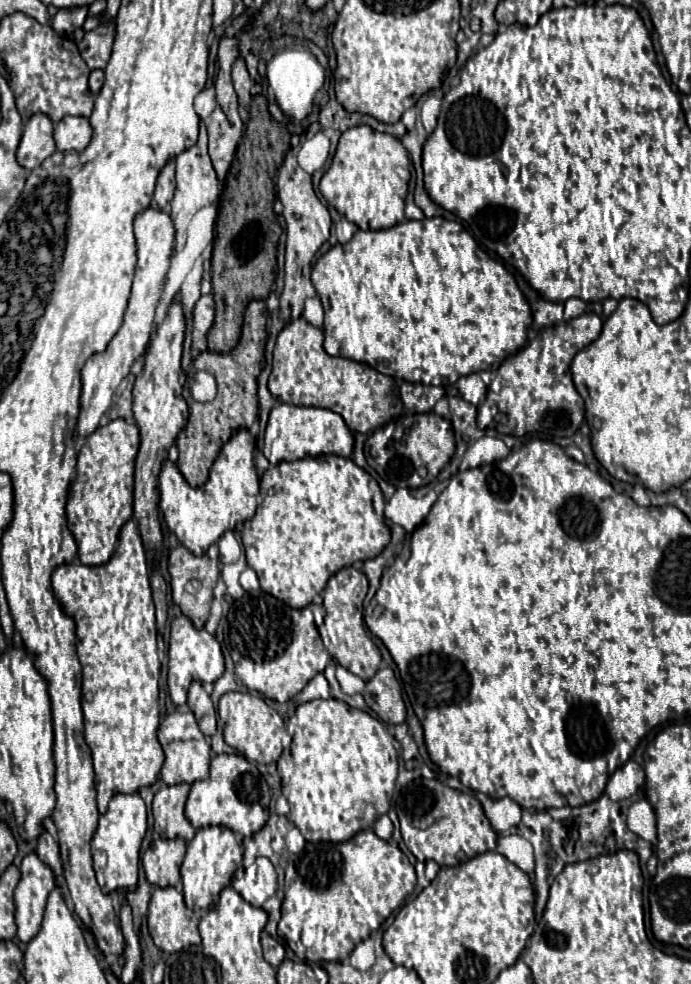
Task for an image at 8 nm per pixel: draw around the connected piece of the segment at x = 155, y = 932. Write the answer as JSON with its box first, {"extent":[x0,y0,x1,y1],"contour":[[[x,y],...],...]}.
{"extent":[147,886,201,954],"contour":[[[173,886],[153,890],[147,920],[153,942],[167,954],[201,940],[197,930],[199,918],[185,906],[183,894]]]}

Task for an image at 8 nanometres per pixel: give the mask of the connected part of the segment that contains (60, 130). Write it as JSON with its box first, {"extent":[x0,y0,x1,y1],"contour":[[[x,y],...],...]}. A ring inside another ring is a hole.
{"extent":[53,116,93,152],"contour":[[[65,116],[59,124],[55,124],[55,132],[53,132],[59,152],[67,152],[67,150],[83,152],[91,142],[91,134],[93,130],[89,120],[81,116]]]}

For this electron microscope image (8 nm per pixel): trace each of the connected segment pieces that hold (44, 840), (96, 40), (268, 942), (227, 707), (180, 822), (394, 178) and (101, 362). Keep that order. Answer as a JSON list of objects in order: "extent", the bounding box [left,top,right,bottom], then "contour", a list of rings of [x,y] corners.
[{"extent":[37,830,63,878],"contour":[[[45,830],[45,832],[39,836],[37,856],[39,856],[39,860],[43,860],[43,862],[53,870],[55,878],[61,878],[61,876],[63,876],[63,864],[61,864],[59,844],[57,844],[57,840],[49,834],[49,830]]]},{"extent":[77,22,115,70],"contour":[[[113,22],[99,24],[95,30],[87,32],[85,38],[77,44],[81,58],[87,62],[89,70],[103,70],[107,66],[115,34],[113,26],[115,26]]]},{"extent":[261,932,285,968],"contour":[[[263,932],[263,936],[261,936],[261,944],[263,944],[263,956],[265,956],[265,960],[267,960],[273,968],[277,968],[277,966],[283,962],[283,958],[285,958],[283,946],[281,946],[275,938],[271,938],[269,934],[265,934],[265,932]]]},{"extent":[219,692,292,764],"contour":[[[227,692],[219,700],[219,718],[223,722],[223,738],[241,752],[249,762],[269,764],[279,760],[282,751],[292,742],[283,718],[261,696],[251,692]]]},{"extent":[153,784,195,842],"contour":[[[173,784],[161,786],[153,798],[153,818],[155,830],[161,838],[183,836],[187,842],[195,836],[195,828],[185,816],[185,800],[189,794],[189,784]]]},{"extent":[319,126,411,230],"contour":[[[355,126],[339,138],[333,164],[323,174],[319,190],[339,214],[361,230],[391,228],[405,220],[403,206],[411,178],[409,166],[409,152],[395,136],[377,132],[371,126]]]},{"extent":[75,206,175,438],"contour":[[[149,206],[145,212],[141,212],[135,218],[135,240],[137,240],[137,268],[133,278],[133,290],[129,296],[129,306],[125,312],[123,326],[107,346],[107,350],[99,356],[93,356],[87,360],[87,364],[81,370],[81,410],[75,426],[75,438],[85,438],[91,432],[99,428],[99,420],[103,414],[109,412],[113,404],[113,396],[121,384],[121,380],[131,372],[131,366],[135,360],[147,350],[151,330],[153,330],[153,318],[157,302],[163,294],[163,286],[169,272],[169,262],[173,256],[173,238],[175,228],[171,218],[165,212],[159,212],[157,208]]]}]

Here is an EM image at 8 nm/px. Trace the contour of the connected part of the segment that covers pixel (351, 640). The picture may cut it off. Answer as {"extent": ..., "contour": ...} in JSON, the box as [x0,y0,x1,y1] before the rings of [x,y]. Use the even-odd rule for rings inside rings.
{"extent":[321,566,381,680],"contour":[[[349,566],[333,574],[327,582],[327,588],[323,590],[323,598],[325,598],[323,606],[327,610],[323,625],[328,633],[328,636],[321,636],[323,644],[336,662],[363,680],[369,680],[379,670],[381,664],[379,648],[367,636],[363,622],[363,600],[367,596],[368,588],[367,576],[361,570]]]}

